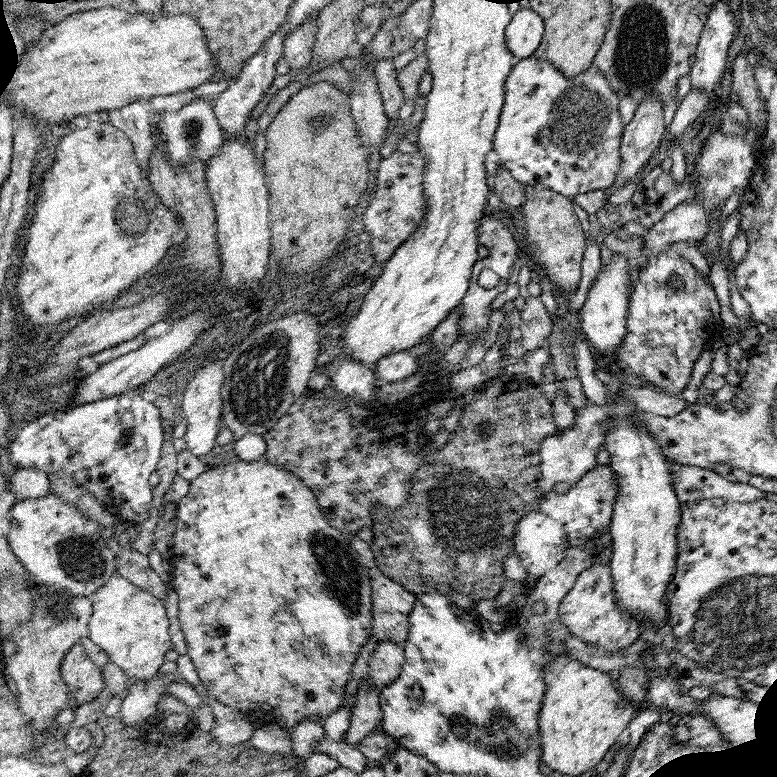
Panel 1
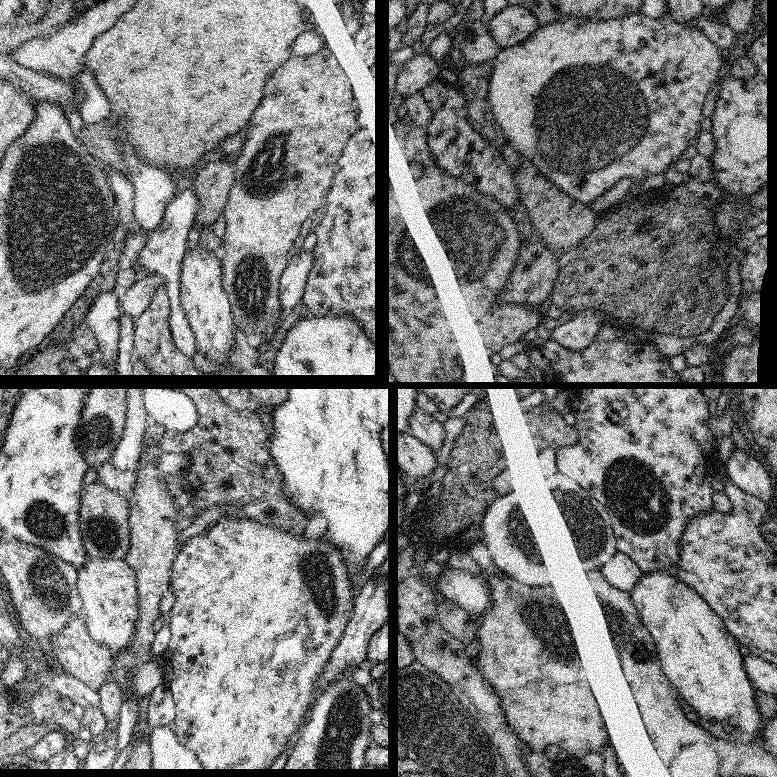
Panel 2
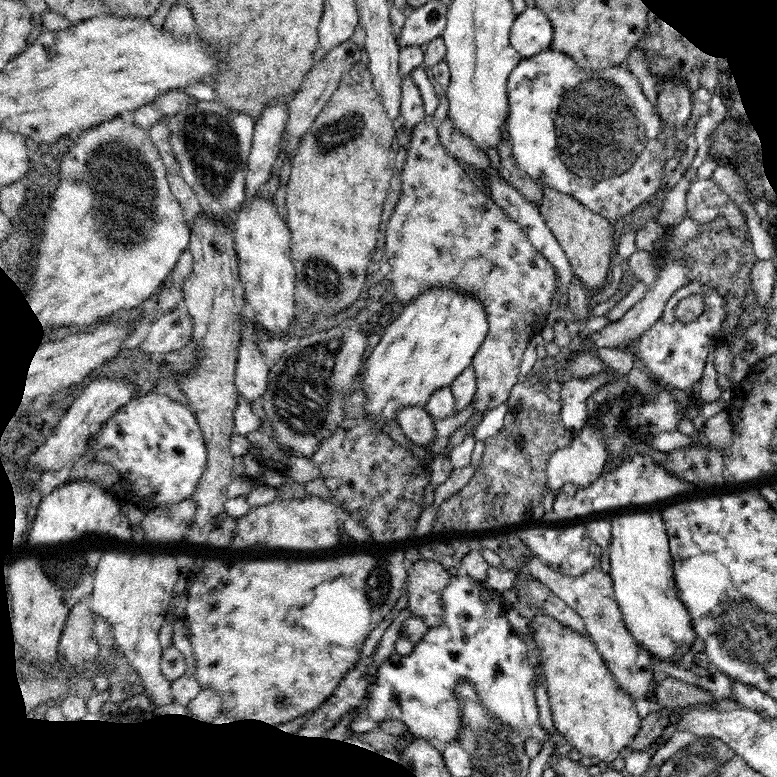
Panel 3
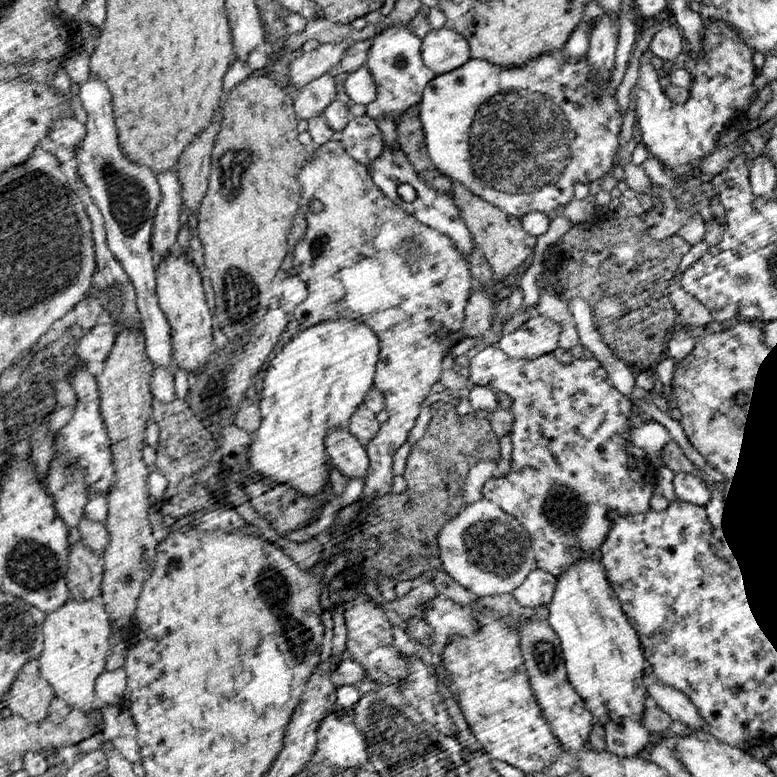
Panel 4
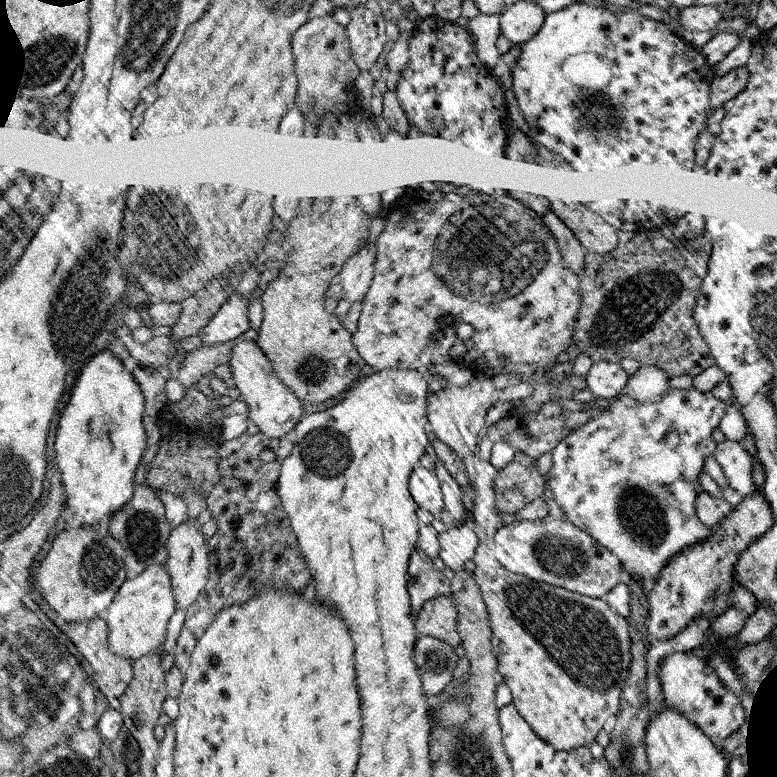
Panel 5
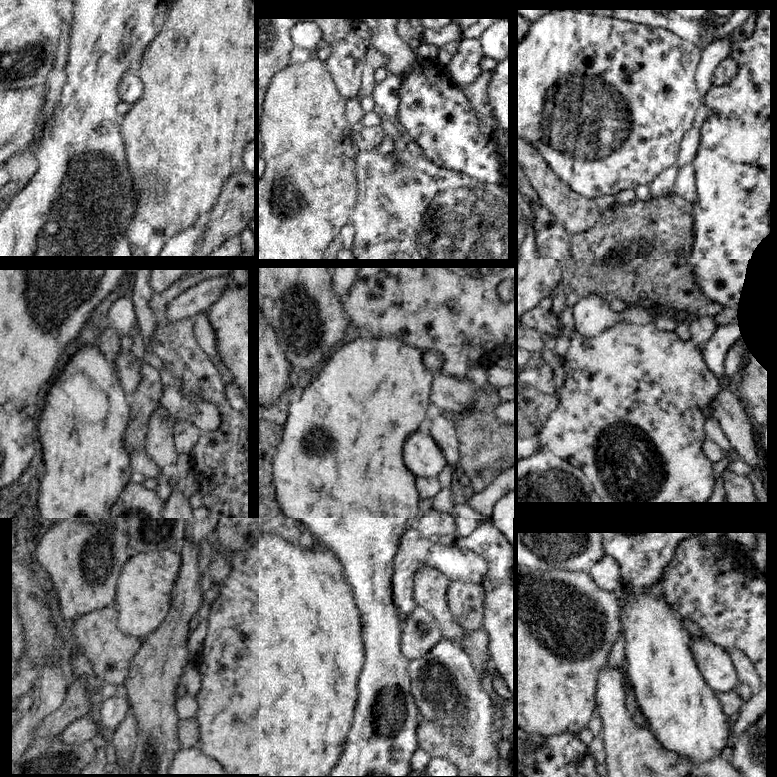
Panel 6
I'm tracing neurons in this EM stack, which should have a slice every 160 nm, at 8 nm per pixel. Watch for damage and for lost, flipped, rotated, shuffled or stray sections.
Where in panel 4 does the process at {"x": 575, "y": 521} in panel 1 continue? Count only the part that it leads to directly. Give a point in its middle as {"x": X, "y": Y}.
{"x": 570, "y": 479}

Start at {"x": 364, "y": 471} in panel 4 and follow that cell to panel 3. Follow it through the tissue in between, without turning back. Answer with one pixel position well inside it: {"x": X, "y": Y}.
{"x": 420, "y": 427}

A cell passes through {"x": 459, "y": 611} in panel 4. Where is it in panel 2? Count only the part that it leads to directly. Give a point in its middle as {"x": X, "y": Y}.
{"x": 470, "y": 591}

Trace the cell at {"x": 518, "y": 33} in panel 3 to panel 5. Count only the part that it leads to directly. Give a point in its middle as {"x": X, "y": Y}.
{"x": 523, "y": 21}

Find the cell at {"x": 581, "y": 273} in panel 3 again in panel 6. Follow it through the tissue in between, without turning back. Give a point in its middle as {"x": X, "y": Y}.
{"x": 579, "y": 214}

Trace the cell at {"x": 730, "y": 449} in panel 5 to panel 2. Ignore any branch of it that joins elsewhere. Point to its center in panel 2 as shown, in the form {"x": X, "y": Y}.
{"x": 743, "y": 470}

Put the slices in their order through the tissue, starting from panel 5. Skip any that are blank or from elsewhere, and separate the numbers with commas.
5, 6, 2, 4, 3, 1

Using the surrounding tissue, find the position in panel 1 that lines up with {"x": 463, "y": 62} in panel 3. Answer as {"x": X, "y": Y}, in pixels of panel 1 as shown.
{"x": 452, "y": 68}

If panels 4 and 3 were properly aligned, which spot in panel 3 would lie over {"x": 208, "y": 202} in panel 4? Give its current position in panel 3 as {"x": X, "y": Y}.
{"x": 294, "y": 189}

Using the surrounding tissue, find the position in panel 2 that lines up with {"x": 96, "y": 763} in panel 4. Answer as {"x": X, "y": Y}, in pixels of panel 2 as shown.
{"x": 146, "y": 723}

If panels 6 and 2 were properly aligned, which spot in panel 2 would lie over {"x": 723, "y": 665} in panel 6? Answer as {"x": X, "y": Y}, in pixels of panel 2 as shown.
{"x": 764, "y": 666}

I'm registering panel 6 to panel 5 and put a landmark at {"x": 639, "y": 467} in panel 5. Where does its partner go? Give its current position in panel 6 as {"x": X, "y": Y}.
{"x": 629, "y": 412}

